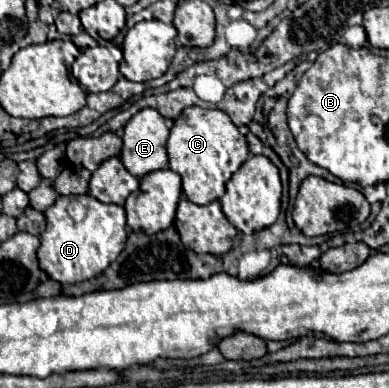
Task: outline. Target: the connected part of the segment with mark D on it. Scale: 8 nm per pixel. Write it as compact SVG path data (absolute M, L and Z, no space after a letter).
M80 195L84 207L88 209L84 221L74 223L68 215L68 197L58 197L54 205L50 205L46 215L46 231L40 235L42 245L38 249L40 269L48 273L58 283L80 283L100 275L126 245L126 211L120 205L102 203L92 195Z

